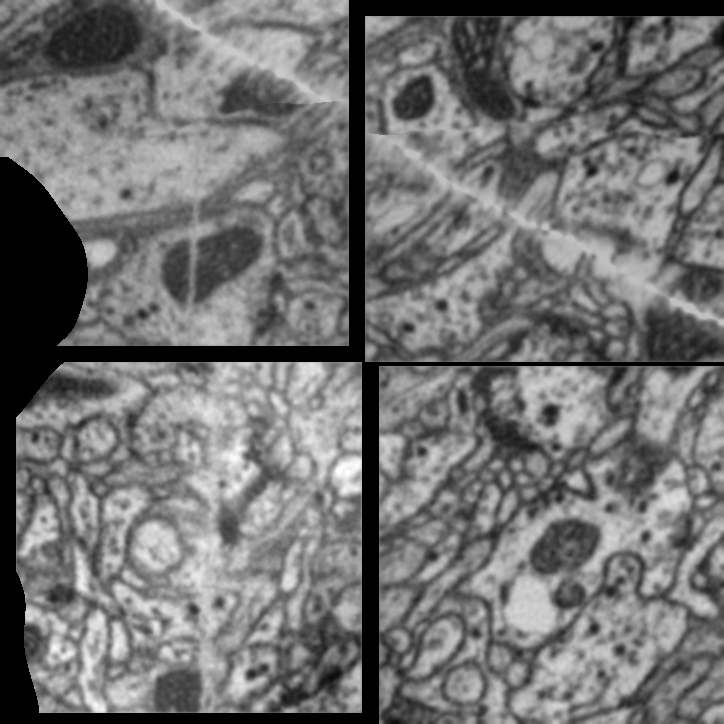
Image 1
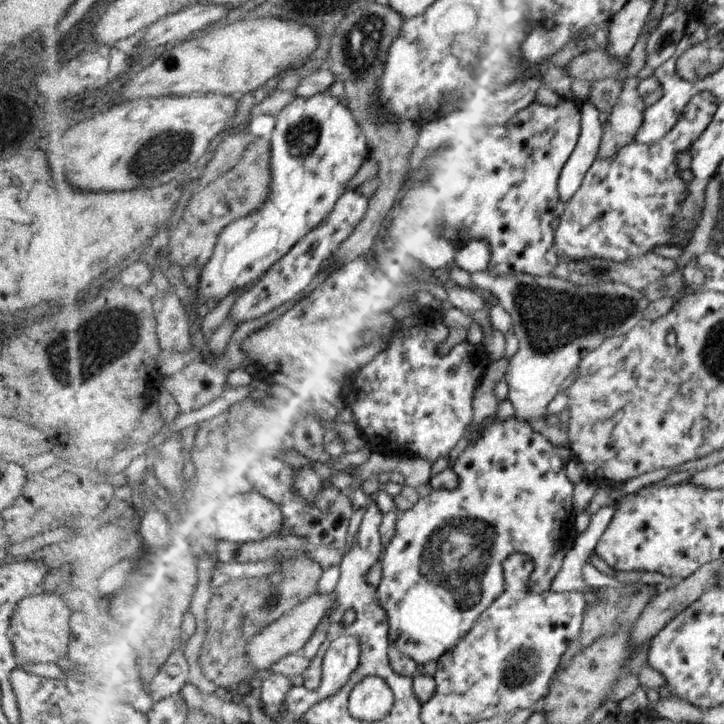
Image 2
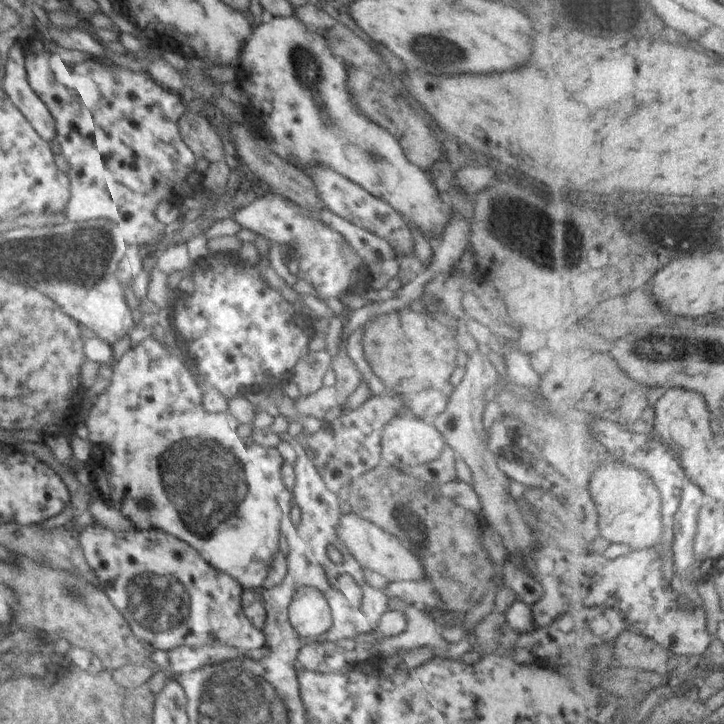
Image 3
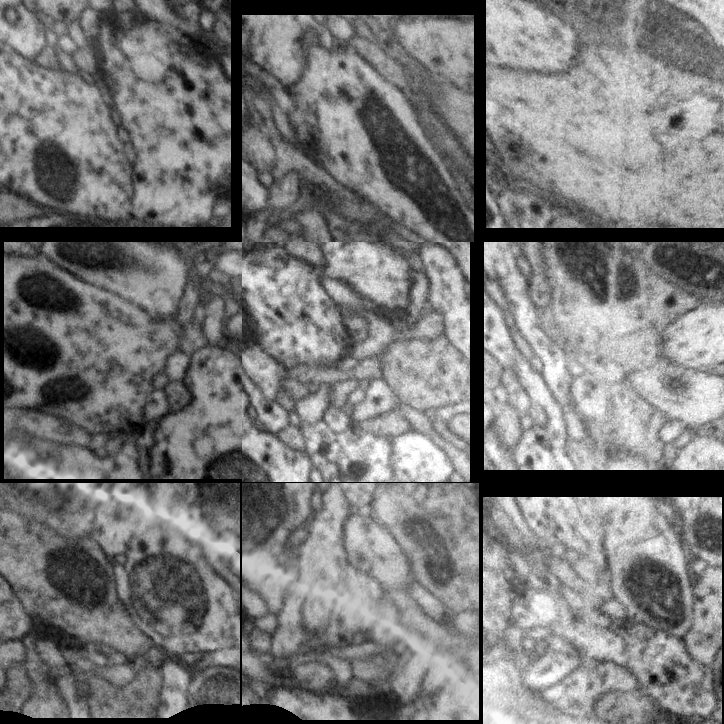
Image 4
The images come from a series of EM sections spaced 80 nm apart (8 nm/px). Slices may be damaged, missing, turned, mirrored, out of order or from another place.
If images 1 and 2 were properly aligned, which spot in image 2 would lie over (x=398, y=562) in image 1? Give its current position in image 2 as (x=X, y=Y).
(x=290, y=586)

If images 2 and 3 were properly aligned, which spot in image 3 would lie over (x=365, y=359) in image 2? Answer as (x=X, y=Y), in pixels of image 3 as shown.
(x=280, y=297)

